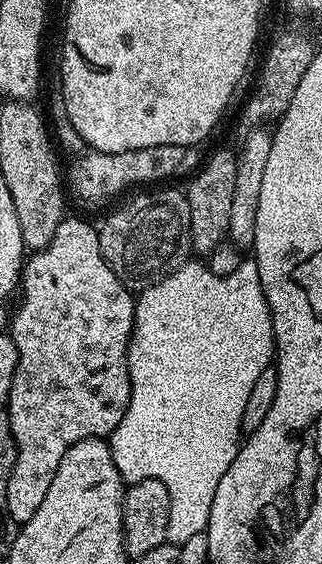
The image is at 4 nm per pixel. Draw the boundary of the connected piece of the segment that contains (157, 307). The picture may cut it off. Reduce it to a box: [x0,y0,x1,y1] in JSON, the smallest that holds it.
[108,261,275,543]

